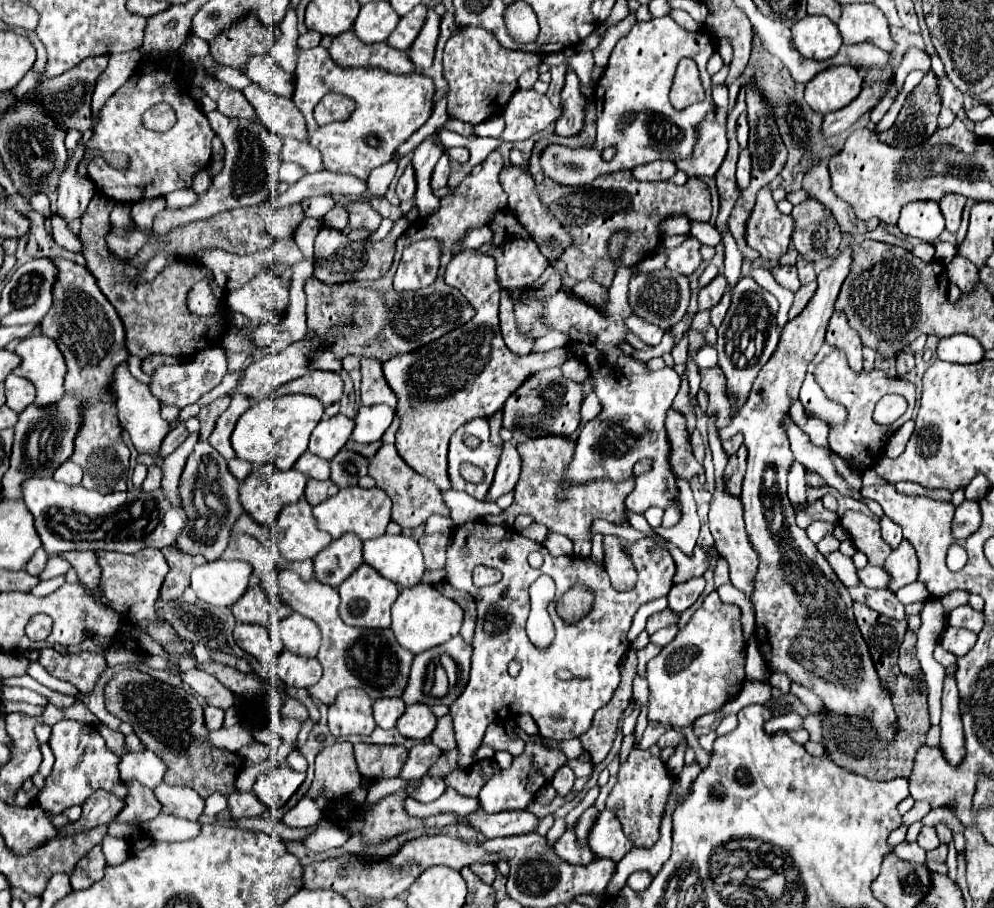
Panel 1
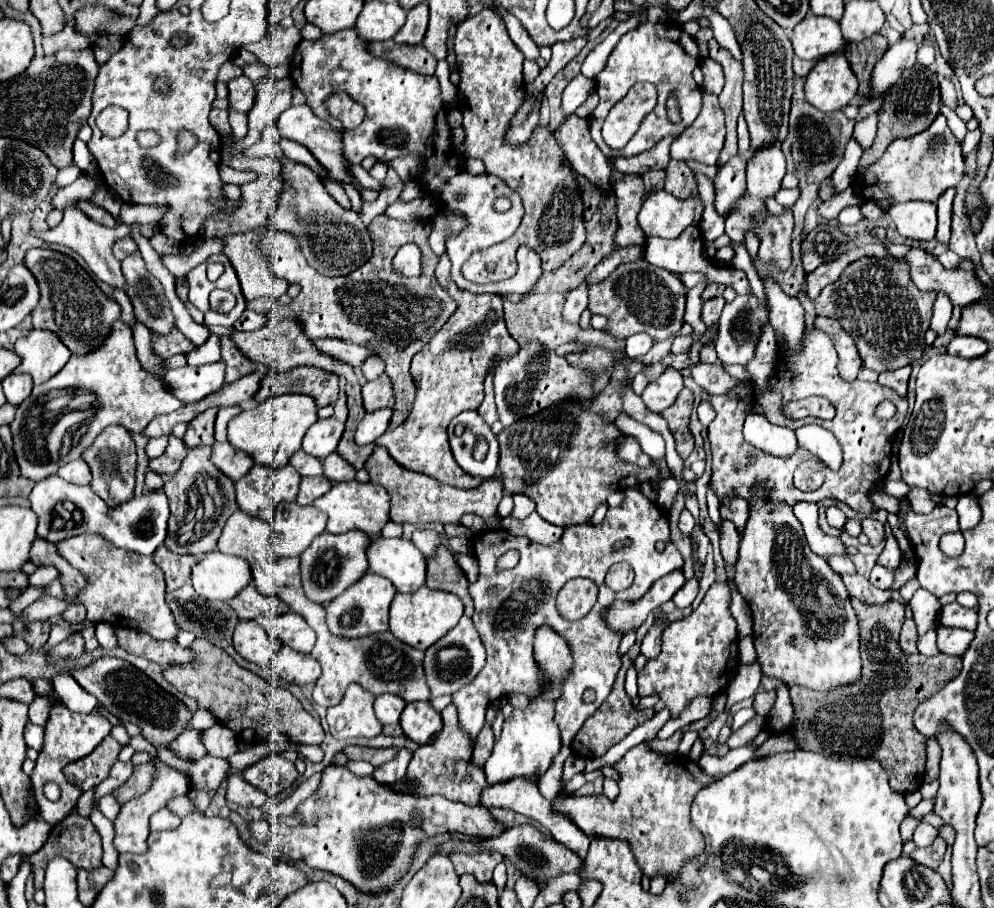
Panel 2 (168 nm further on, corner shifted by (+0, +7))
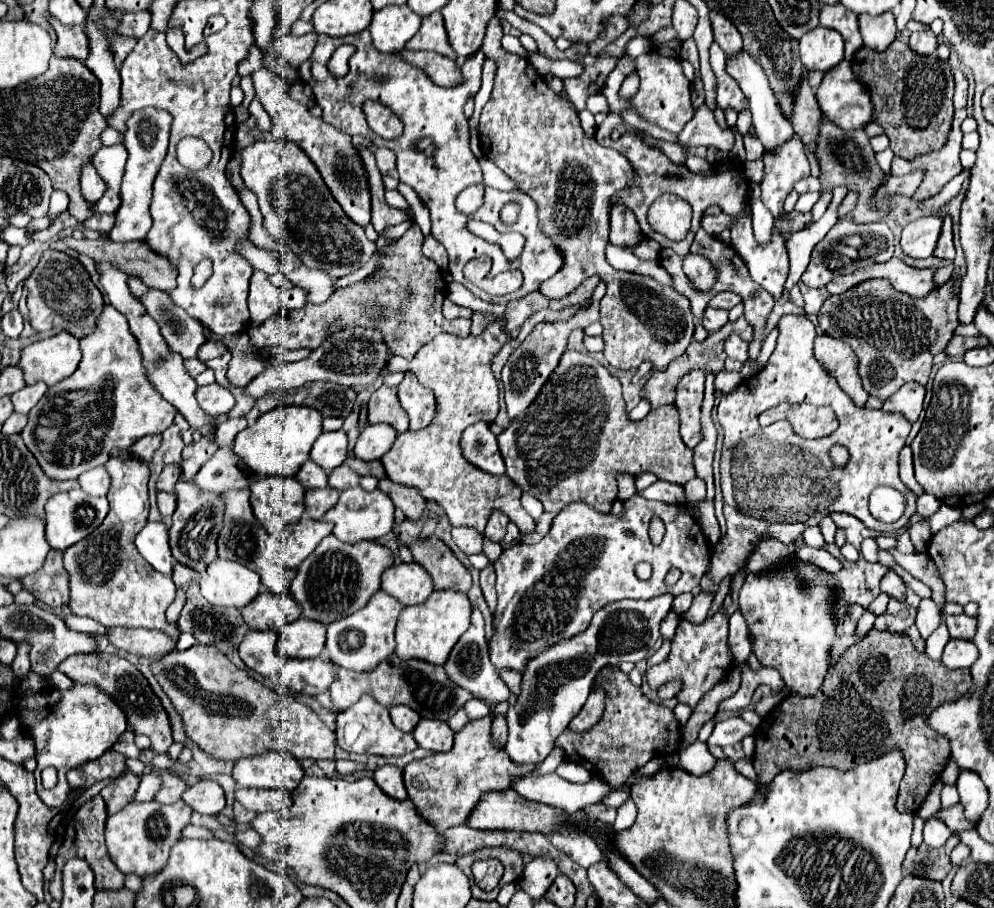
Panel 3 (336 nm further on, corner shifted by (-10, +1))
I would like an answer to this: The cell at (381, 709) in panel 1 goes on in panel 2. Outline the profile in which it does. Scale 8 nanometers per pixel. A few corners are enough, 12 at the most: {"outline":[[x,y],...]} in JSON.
{"outline":[[394,694],[374,702],[382,724],[398,724],[406,702]]}

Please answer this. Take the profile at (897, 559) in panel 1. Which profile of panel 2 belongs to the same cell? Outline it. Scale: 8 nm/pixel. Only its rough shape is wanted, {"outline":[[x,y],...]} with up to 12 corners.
{"outline":[[874,566],[870,582],[876,588],[890,588],[896,572]]}

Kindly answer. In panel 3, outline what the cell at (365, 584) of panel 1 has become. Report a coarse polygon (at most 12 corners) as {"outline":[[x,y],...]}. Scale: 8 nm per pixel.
{"outline":[[378,590],[328,624],[326,652],[372,670],[394,652],[402,602]]}

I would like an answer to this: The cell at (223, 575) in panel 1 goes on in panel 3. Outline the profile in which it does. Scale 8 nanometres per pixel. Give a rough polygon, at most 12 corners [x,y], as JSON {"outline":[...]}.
{"outline":[[222,558],[200,578],[202,596],[244,608],[258,596],[260,574]]}

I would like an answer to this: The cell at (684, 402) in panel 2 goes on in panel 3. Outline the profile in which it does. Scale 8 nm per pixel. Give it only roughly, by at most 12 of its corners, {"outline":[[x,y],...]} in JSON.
{"outline":[[564,352],[498,436],[544,504],[608,514],[618,474],[696,476],[676,404],[632,422],[618,378]]}

